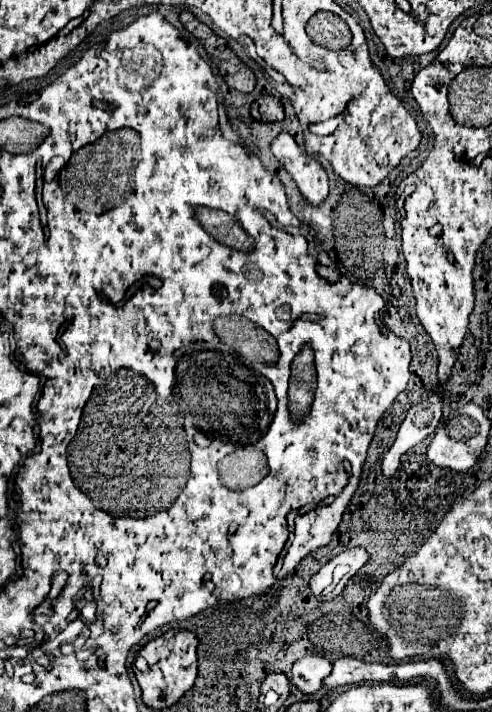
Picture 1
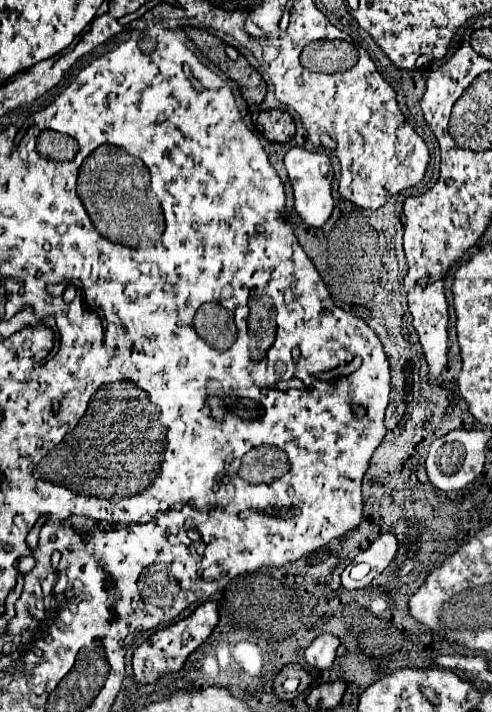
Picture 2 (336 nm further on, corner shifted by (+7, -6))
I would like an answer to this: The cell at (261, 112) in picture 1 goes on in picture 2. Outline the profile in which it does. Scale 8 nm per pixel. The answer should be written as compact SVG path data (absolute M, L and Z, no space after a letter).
M279 109L253 113L253 125L259 135L275 143L287 143L295 135L295 123L289 113Z

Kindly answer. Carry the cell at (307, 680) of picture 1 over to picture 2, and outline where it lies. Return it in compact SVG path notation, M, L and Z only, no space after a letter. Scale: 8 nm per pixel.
M319 635L307 649L305 649L305 661L309 663L309 667L317 669L319 673L329 671L333 661L335 661L335 651L339 647L339 639L335 635Z

